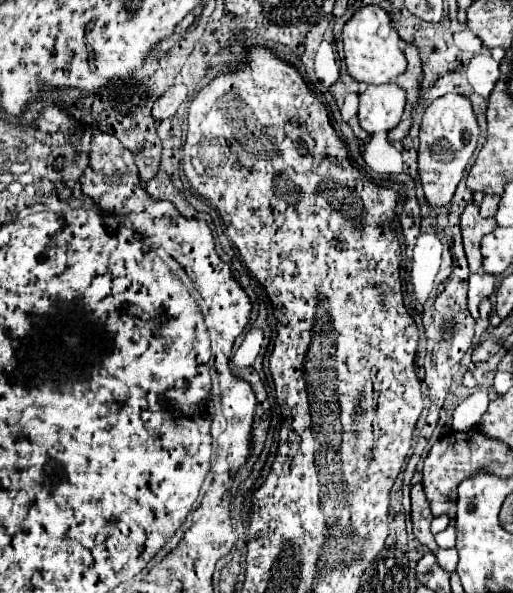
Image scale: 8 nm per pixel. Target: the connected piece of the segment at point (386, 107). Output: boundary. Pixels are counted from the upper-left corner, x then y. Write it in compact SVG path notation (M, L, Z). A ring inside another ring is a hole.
M395 83L367 85L367 89L359 93L359 123L361 123L363 131L367 131L367 133L389 131L401 121L403 107L405 107L405 91L399 85L395 85Z

